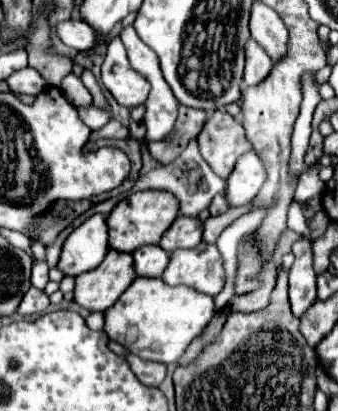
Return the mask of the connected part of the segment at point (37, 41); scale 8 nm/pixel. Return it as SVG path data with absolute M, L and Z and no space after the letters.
M40 16L38 28L34 30L34 34L26 42L30 42L30 44L26 44L26 50L30 56L28 64L32 68L36 68L40 72L40 76L44 76L44 80L50 86L60 86L62 78L72 72L72 60L68 60L66 56L58 56L58 54L48 52L50 28L48 28L44 16Z

